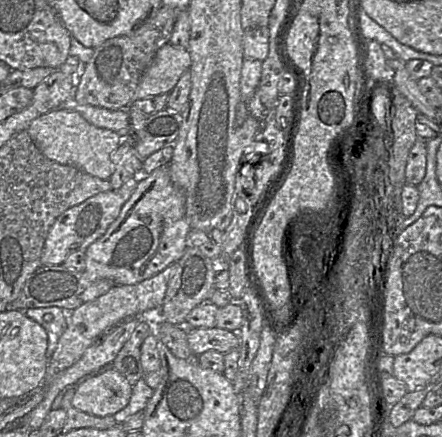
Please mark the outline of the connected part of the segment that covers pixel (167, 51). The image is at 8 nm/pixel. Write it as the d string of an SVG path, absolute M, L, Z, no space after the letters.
M164 44L143 72L134 100L170 93L190 66L191 56L187 48Z

